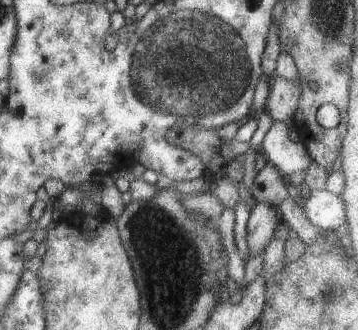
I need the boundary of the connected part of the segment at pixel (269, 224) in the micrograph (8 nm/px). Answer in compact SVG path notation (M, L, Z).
M257 202L250 210L246 224L246 248L248 259L263 252L270 242L274 228L279 223L277 209L269 202Z

